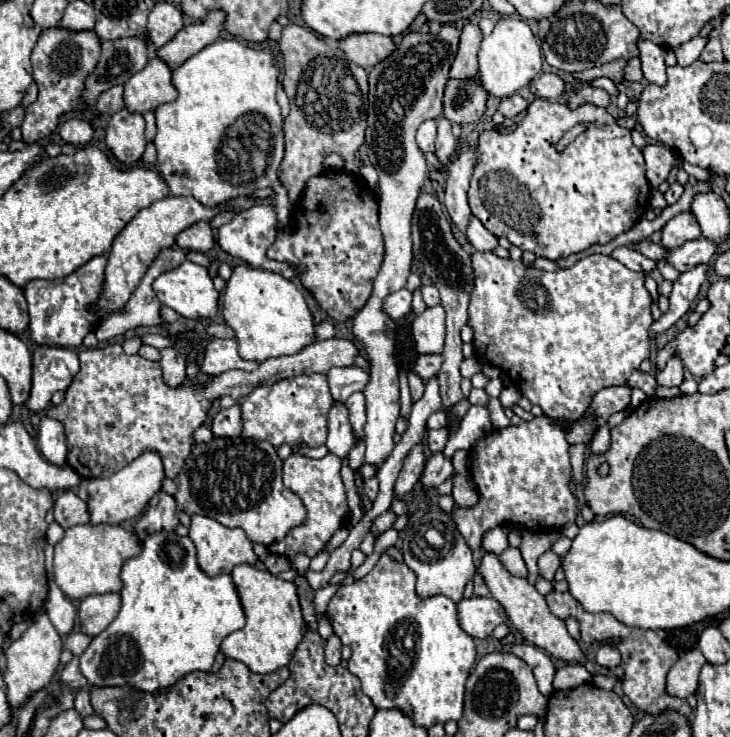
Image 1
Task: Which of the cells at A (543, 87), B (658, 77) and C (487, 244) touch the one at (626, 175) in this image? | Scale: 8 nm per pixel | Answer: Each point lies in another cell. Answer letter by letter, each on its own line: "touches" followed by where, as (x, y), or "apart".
A: touches (546, 98)
B: apart
C: touches (483, 225)

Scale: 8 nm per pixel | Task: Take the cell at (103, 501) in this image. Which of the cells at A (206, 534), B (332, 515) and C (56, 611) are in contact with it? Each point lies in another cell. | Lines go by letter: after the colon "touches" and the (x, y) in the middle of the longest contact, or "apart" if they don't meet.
A: apart
B: apart
C: apart

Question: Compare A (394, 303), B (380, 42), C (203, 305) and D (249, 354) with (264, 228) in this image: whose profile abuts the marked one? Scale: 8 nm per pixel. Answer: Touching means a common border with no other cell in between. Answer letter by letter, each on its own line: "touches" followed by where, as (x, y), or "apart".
A: apart
B: apart
C: apart
D: touches (269, 270)

